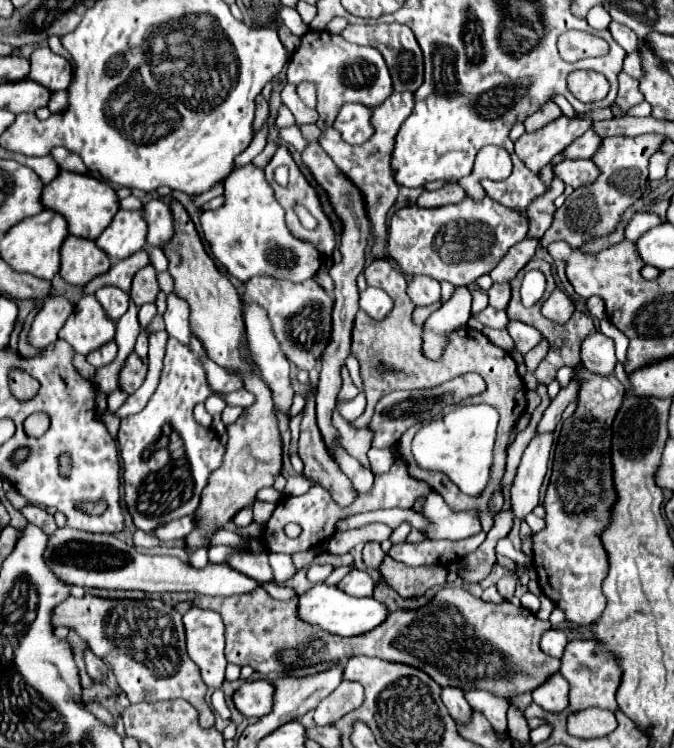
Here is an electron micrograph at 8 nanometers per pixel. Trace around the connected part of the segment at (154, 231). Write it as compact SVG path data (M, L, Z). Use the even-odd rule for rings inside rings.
M158 198L146 202L142 206L144 220L148 224L148 242L154 246L162 246L174 232L170 206Z

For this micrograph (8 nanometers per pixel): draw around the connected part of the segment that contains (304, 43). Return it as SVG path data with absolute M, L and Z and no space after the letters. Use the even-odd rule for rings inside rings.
M308 30L302 36L300 46L294 50L288 62L288 82L290 84L310 82L316 86L318 94L316 110L320 114L320 120L316 124L320 128L332 126L336 110L346 102L358 102L366 108L374 108L392 94L392 80L382 54L370 46L350 44L342 36L332 34L328 30L322 32Z

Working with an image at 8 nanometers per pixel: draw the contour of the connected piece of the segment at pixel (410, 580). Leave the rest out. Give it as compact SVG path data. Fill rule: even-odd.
M384 558L384 562L382 562L382 574L384 574L384 578L386 578L386 582L388 582L390 588L394 588L402 598L410 600L410 598L424 596L424 592L430 590L434 584L446 584L448 570L442 568L442 566L416 566L416 568L410 568L406 564L396 562L394 558Z

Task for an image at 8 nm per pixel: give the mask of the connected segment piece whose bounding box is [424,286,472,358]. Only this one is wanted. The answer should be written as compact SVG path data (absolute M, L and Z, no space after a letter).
M456 286L450 300L446 300L424 322L424 354L428 358L440 358L444 350L444 334L464 326L470 320L472 294L466 286Z

